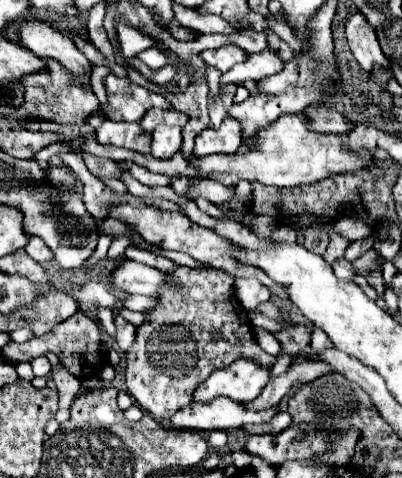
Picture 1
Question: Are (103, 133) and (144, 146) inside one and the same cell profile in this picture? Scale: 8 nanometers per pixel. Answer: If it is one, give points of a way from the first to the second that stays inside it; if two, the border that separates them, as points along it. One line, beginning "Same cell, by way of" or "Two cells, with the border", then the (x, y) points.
Same cell, by way of (127, 126), (128, 138)

